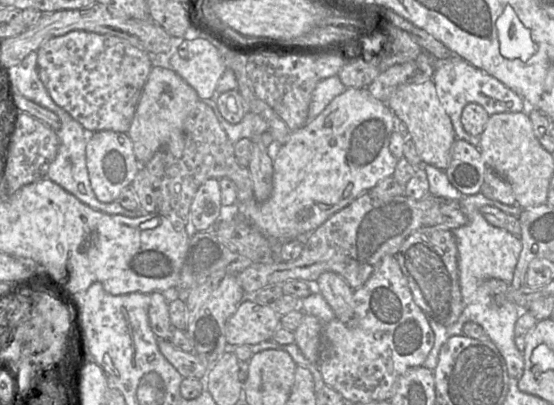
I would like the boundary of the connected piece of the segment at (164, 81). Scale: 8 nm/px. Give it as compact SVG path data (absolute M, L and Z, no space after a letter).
M152 66L127 132L139 164L146 163L159 149L168 149L175 157L182 155L184 149L183 124L198 101L196 91L175 71Z

